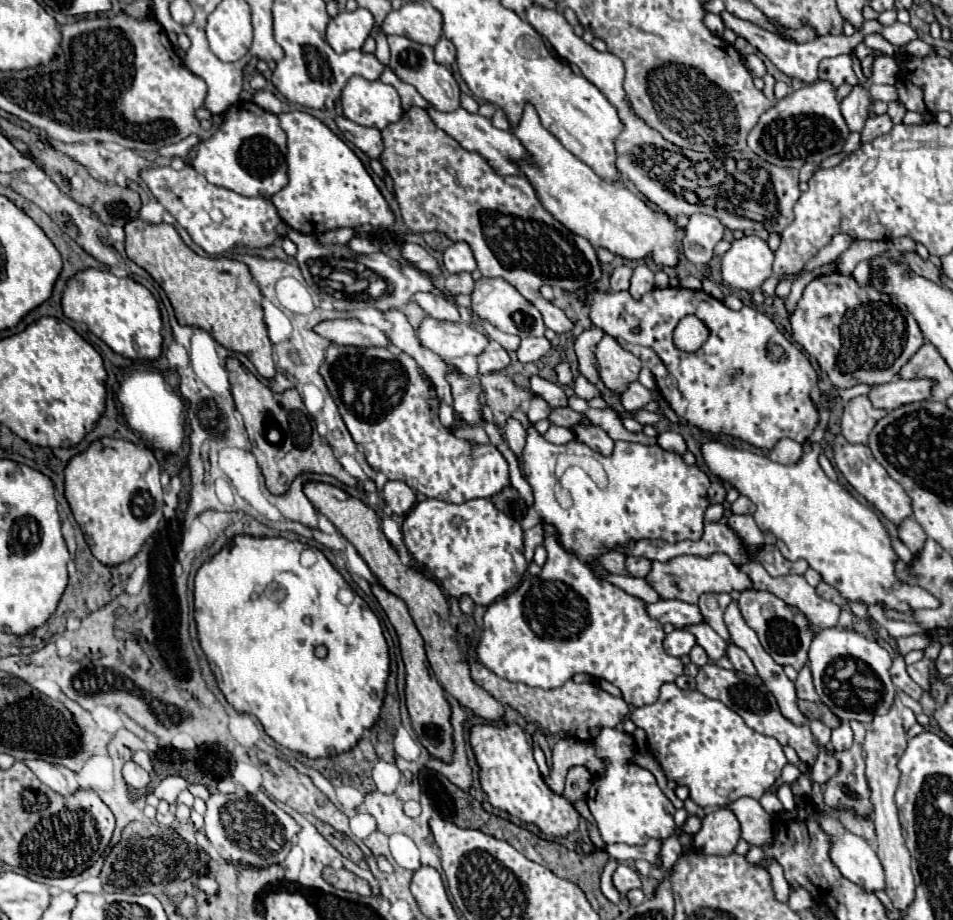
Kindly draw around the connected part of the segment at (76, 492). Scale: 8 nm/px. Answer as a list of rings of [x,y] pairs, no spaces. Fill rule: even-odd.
[[[104,438],[74,456],[64,476],[66,500],[70,502],[74,520],[94,558],[104,566],[128,562],[158,532],[164,492],[160,486],[160,466],[150,448],[140,448],[128,440]]]

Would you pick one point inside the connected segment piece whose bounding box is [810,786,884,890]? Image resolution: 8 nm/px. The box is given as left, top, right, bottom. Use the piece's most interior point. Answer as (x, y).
(853, 856)

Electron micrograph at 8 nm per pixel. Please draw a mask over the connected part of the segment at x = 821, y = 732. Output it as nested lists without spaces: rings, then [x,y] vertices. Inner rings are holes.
[[[810,722],[812,736],[818,746],[828,746],[830,744],[830,728],[822,726],[822,722]]]

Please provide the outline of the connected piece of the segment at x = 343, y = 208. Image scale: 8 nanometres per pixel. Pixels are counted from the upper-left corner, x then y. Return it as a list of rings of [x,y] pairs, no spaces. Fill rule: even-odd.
[[[296,110],[296,112],[282,112],[278,114],[280,128],[288,136],[288,186],[284,186],[280,192],[276,192],[270,200],[274,202],[280,218],[294,230],[304,232],[304,234],[314,234],[320,236],[328,230],[336,228],[356,228],[362,224],[372,224],[376,228],[388,230],[394,222],[394,214],[390,206],[386,204],[384,196],[372,182],[370,174],[366,172],[364,164],[358,160],[358,156],[328,128],[324,126],[318,118],[314,118],[308,112]]]

